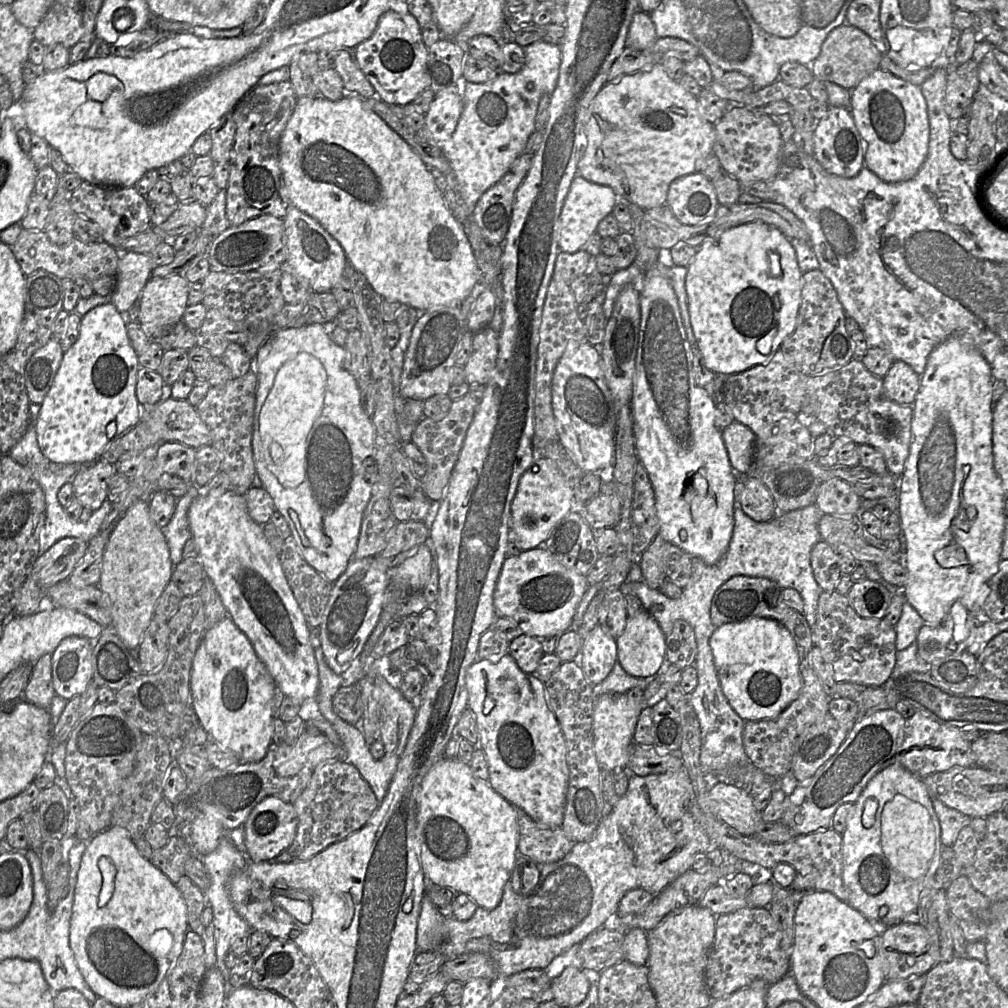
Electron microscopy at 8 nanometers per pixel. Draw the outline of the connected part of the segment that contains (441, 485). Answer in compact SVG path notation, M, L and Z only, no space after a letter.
M471 394L452 401L448 414L438 421L423 417L415 426L411 441L424 455L427 463L426 474L420 479L421 489L432 503L439 503L446 488L462 448L466 432L473 420L479 401Z

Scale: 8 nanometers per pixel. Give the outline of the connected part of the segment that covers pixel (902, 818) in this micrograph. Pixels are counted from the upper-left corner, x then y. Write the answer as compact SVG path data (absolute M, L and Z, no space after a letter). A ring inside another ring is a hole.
M892 764L879 771L867 783L858 799L853 803L847 820L846 828L842 833L842 862L843 862L843 883L847 890L847 903L861 912L875 927L888 927L901 922L918 923L917 908L921 892L929 884L929 879L935 871L939 861L939 850L942 850L941 827L939 819L933 807L933 803L922 778L912 774L900 764Z

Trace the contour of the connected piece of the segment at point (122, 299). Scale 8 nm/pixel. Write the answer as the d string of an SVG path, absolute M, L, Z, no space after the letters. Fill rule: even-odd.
M123 252L117 268L117 281L111 294L111 303L122 314L127 312L137 300L154 268L150 254Z

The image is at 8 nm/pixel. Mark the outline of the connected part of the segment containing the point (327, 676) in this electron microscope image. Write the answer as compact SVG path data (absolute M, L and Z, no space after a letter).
M321 643L314 650L319 672L319 687L314 702L323 718L328 722L334 722L339 719L332 713L334 711L332 699L344 680L342 674L334 673L327 665Z

